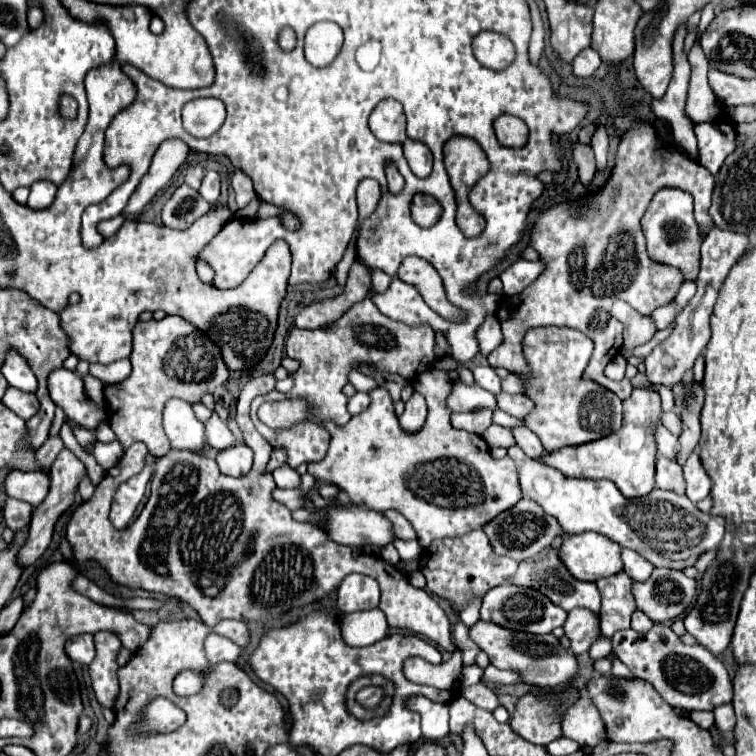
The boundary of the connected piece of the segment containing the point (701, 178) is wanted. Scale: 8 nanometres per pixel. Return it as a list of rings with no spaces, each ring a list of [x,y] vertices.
[[[635,118],[617,120],[625,122],[627,132],[621,138],[617,164],[605,188],[579,202],[559,204],[537,218],[531,234],[531,246],[541,254],[541,262],[545,262],[547,268],[517,298],[511,298],[512,305],[504,312],[507,314],[502,314],[501,310],[503,342],[489,354],[487,360],[493,368],[505,368],[513,374],[529,374],[529,364],[525,362],[521,350],[525,332],[529,328],[567,326],[581,330],[587,338],[593,340],[595,346],[583,378],[597,382],[599,386],[615,392],[621,400],[625,400],[633,390],[631,384],[613,382],[603,374],[605,366],[615,358],[609,354],[617,354],[623,342],[623,326],[611,316],[611,304],[613,300],[623,298],[637,312],[649,316],[655,308],[671,302],[683,284],[683,274],[677,268],[663,266],[647,258],[645,236],[641,232],[639,220],[645,214],[647,202],[651,202],[659,190],[679,188],[693,196],[695,218],[701,230],[707,234],[713,226],[707,210],[711,206],[715,180],[713,174],[709,174],[709,170],[705,170],[699,162],[685,158],[679,150],[673,150],[675,146],[663,146],[657,150],[657,138],[651,124],[637,122]]]

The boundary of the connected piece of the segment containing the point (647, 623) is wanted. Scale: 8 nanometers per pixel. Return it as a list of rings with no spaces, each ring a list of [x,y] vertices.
[[[635,610],[633,620],[631,620],[631,628],[637,632],[645,632],[645,630],[651,630],[651,626],[653,626],[653,620],[649,616],[645,616],[641,610]]]

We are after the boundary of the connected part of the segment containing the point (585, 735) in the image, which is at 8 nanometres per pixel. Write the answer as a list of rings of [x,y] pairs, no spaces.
[[[581,696],[561,716],[561,734],[575,740],[579,746],[595,746],[605,740],[605,726],[601,714],[589,696]]]

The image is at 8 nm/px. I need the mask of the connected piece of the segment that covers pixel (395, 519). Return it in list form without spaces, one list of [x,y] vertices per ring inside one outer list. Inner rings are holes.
[[[385,512],[385,516],[393,522],[393,530],[397,532],[395,536],[399,536],[401,540],[413,540],[415,538],[415,530],[413,530],[413,526],[399,514],[399,512]]]

